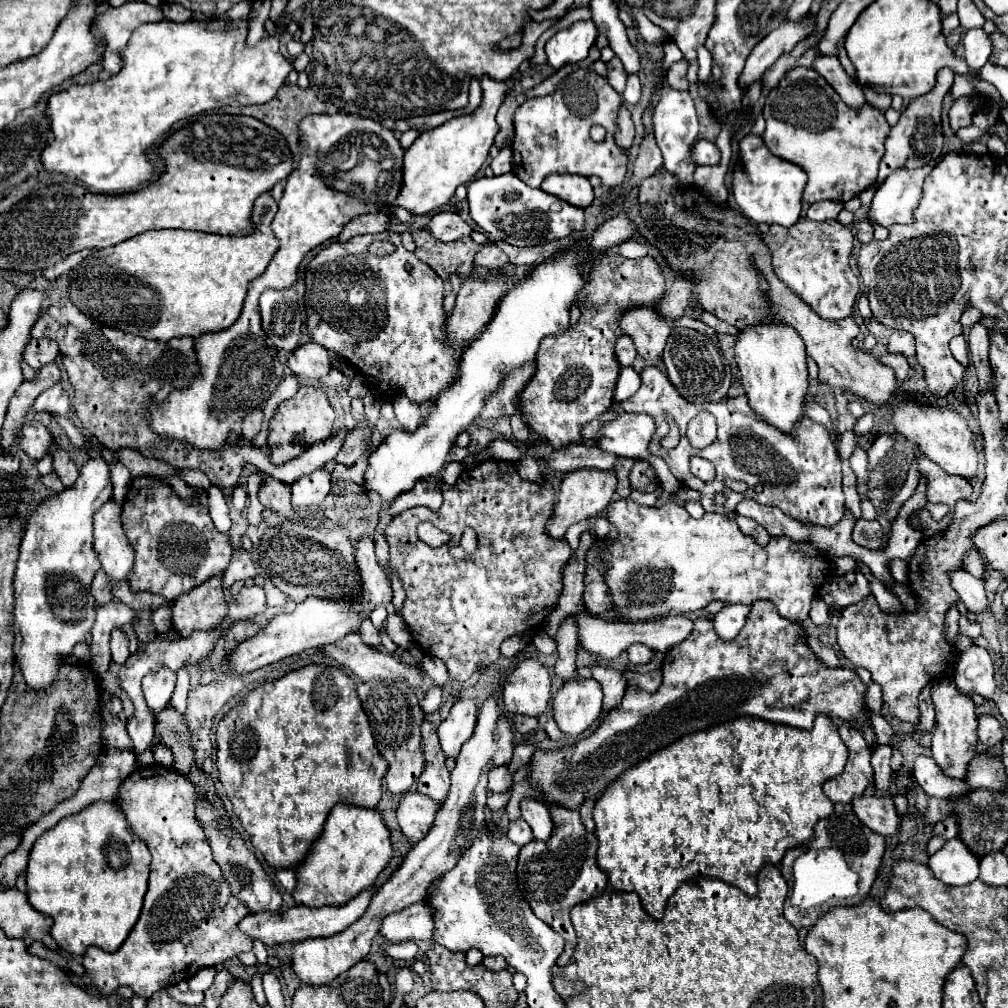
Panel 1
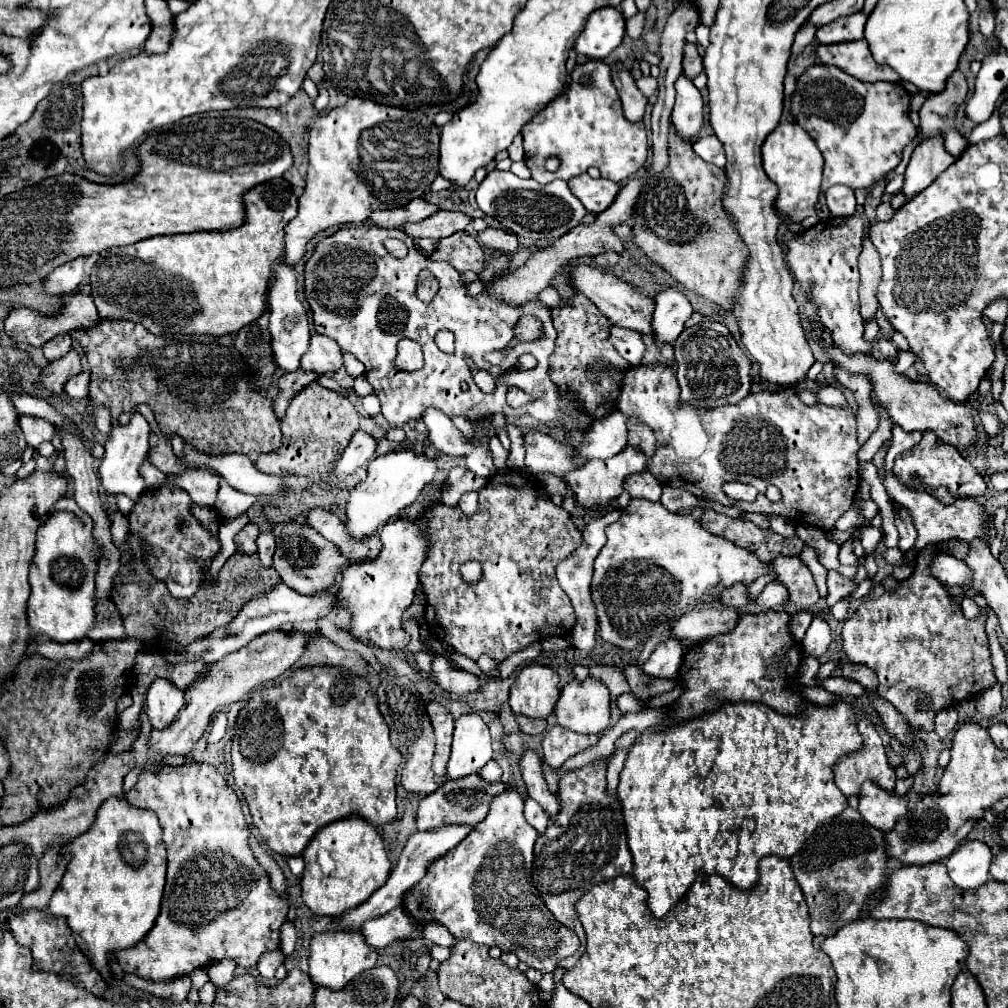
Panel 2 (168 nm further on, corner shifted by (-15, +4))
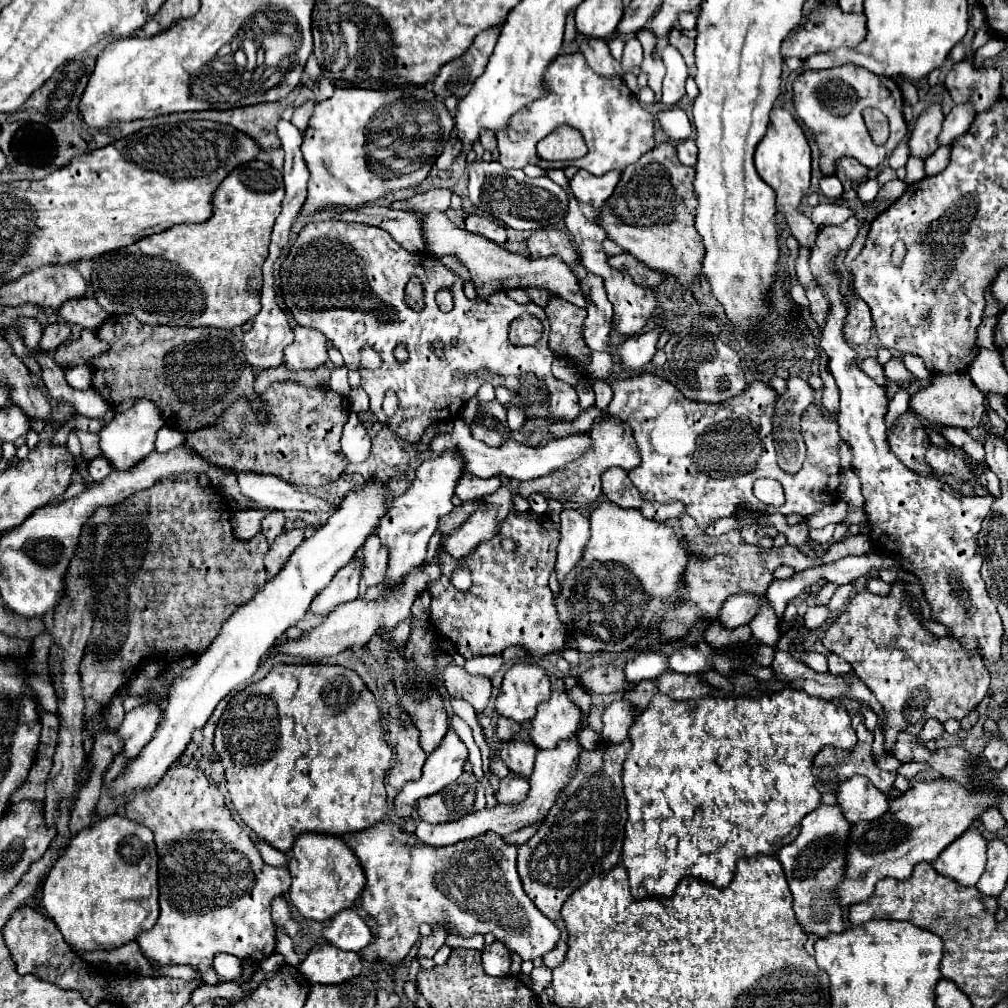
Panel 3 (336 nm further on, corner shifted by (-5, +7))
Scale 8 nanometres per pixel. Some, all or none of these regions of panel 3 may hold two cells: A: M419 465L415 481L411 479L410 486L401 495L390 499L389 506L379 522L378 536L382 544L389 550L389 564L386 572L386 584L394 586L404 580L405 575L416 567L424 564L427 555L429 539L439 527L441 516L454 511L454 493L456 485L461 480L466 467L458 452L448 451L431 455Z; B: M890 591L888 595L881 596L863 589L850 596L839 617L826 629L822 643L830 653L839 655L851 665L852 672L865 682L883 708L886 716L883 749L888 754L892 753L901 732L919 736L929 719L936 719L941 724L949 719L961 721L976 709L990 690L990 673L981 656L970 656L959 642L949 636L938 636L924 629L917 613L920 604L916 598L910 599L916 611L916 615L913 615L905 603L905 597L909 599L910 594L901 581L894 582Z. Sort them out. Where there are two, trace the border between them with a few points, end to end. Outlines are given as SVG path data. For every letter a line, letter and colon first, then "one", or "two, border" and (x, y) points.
A: one
B: one

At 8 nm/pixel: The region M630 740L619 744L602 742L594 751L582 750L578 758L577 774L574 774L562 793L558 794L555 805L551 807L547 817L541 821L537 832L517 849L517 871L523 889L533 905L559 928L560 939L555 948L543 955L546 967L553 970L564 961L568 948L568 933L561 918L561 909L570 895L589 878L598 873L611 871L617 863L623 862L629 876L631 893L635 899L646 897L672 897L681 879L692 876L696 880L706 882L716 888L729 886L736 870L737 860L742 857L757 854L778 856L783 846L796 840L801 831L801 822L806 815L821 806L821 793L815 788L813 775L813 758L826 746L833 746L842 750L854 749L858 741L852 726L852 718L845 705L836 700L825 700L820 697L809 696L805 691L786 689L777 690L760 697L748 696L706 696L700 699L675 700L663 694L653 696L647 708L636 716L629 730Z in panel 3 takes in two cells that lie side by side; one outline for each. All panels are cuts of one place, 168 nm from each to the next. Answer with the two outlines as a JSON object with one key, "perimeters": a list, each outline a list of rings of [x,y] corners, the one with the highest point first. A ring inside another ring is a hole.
{"perimeters":[[[[786,689],[777,690],[760,697],[748,696],[706,696],[700,699],[675,700],[663,694],[653,696],[647,708],[636,716],[629,730],[632,742],[622,770],[624,794],[627,800],[627,824],[625,825],[625,839],[622,849],[622,860],[629,876],[631,893],[635,899],[646,897],[672,897],[681,879],[692,876],[696,880],[706,882],[716,888],[729,886],[736,870],[737,860],[742,857],[757,854],[778,856],[783,846],[796,840],[801,831],[801,822],[806,815],[821,806],[821,793],[815,788],[813,775],[813,758],[826,746],[833,746],[842,750],[854,749],[858,741],[852,726],[852,718],[845,705],[836,700],[825,700],[820,697],[809,696],[805,691]]],[[[626,740],[619,744],[602,742],[594,751],[582,750],[577,774],[558,794],[537,832],[518,846],[517,871],[527,897],[559,928],[557,945],[542,957],[551,970],[564,961],[568,948],[568,933],[561,918],[563,904],[594,874],[611,871],[622,860],[628,819],[622,770],[630,748],[632,742]]]]}

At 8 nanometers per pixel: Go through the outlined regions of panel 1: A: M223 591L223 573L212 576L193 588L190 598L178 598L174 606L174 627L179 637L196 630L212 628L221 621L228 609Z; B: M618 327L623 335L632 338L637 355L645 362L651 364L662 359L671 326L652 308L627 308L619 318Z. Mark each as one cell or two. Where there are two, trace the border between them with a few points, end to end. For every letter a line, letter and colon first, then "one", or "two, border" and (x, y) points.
A: one
B: one

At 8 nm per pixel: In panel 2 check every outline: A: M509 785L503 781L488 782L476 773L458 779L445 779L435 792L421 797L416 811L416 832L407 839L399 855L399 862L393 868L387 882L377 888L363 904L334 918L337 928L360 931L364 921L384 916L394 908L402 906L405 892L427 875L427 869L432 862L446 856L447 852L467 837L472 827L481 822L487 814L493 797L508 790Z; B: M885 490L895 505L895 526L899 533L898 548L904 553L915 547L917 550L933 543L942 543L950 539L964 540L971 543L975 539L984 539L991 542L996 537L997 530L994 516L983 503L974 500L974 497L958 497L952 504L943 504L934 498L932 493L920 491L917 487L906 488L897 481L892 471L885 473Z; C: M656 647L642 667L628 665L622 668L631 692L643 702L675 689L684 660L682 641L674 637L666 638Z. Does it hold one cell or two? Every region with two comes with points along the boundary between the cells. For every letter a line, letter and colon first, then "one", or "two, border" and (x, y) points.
A: two, border (471, 827), (468, 824), (452, 824), (416, 831)
B: two, border (894, 503), (901, 504), (910, 513), (917, 533), (914, 546)
C: two, border (642, 667), (641, 669), (649, 675), (674, 678), (676, 680)

